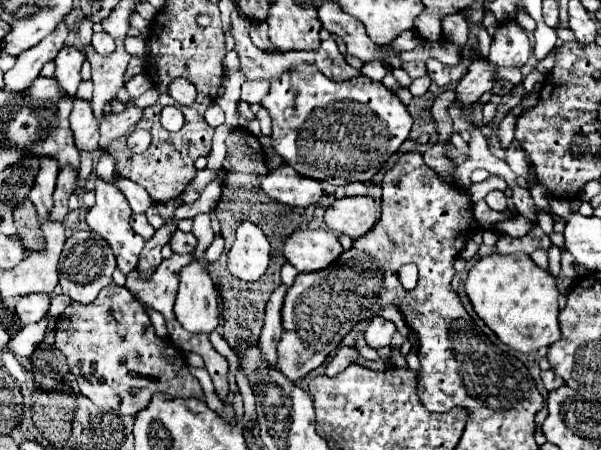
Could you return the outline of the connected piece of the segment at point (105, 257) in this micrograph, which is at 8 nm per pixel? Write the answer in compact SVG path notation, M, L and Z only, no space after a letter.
M75 232L71 238L67 238L65 248L61 252L59 260L59 284L63 288L63 294L67 294L75 302L93 302L97 294L113 282L111 274L117 268L115 254L109 250L109 244L105 238L101 238L95 232Z

